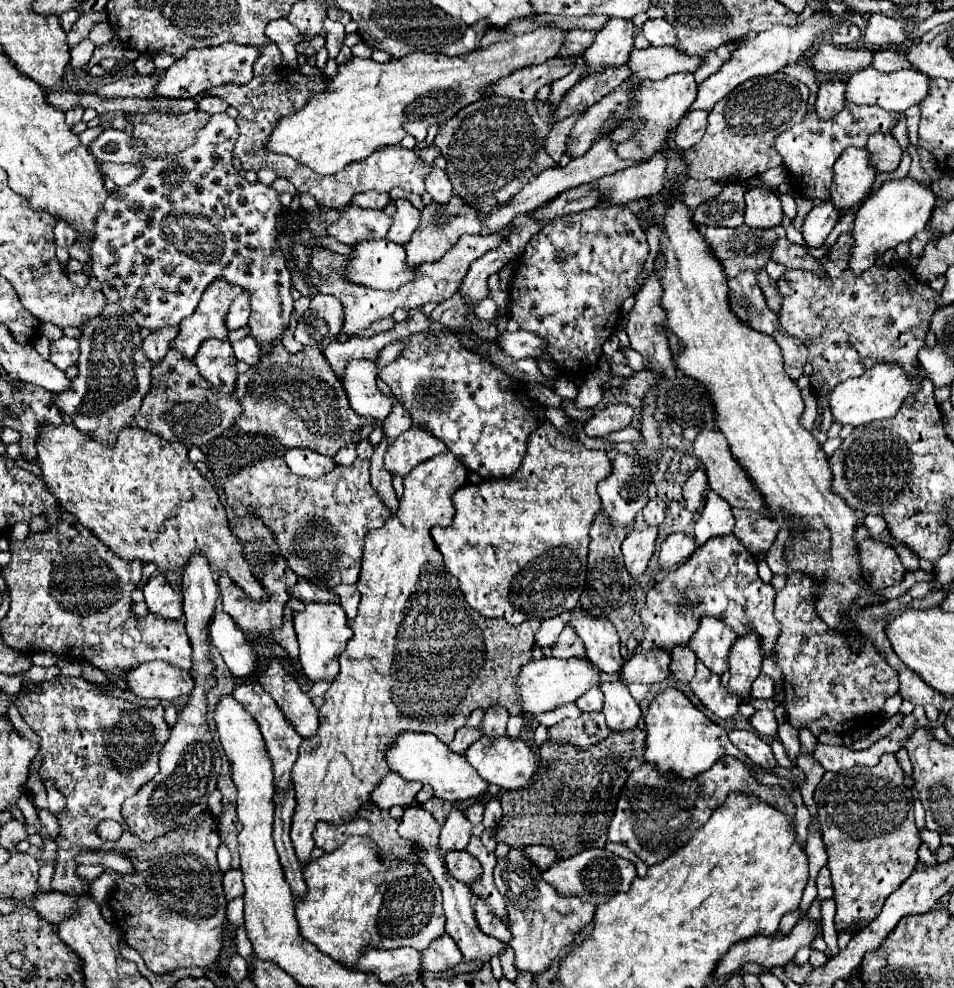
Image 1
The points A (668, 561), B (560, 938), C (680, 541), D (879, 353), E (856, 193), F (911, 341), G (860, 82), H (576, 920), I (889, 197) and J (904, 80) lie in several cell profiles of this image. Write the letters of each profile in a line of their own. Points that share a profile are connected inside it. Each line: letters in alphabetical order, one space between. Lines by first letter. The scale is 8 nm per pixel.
A C
B H
D F
E
G J
I

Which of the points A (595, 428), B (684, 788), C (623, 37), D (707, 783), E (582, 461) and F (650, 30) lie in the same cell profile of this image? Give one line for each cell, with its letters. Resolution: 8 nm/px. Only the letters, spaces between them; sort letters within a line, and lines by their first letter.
A
B D
C
E
F

